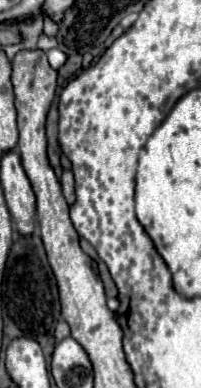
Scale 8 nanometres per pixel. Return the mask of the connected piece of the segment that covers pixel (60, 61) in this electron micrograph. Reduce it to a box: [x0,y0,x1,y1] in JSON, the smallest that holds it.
[47,48,67,71]

